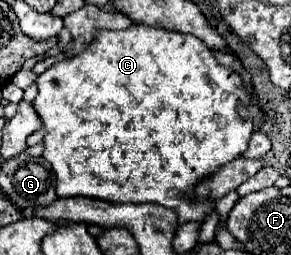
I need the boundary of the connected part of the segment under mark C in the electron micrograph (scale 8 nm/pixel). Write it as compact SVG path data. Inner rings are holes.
M132 24L126 30L98 30L94 40L84 48L84 52L50 66L46 72L42 72L36 78L36 86L38 86L38 96L34 98L32 106L44 124L44 132L46 132L44 134L44 158L50 162L50 166L56 174L56 194L60 198L92 196L92 198L116 200L116 202L156 202L156 204L162 204L166 208L178 210L180 224L184 224L188 220L202 222L206 218L206 214L214 206L210 206L210 204L206 204L206 206L204 204L188 204L188 198L192 196L194 184L200 178L216 172L216 168L220 168L222 164L238 158L240 152L244 152L244 148L248 146L250 134L254 132L252 124L248 124L246 120L242 122L238 112L236 112L236 104L244 98L244 88L240 88L240 76L236 76L236 72L232 72L228 68L224 70L216 62L216 58L212 56L210 48L202 40L198 40L196 36L172 32L172 30L164 30L164 28Z

